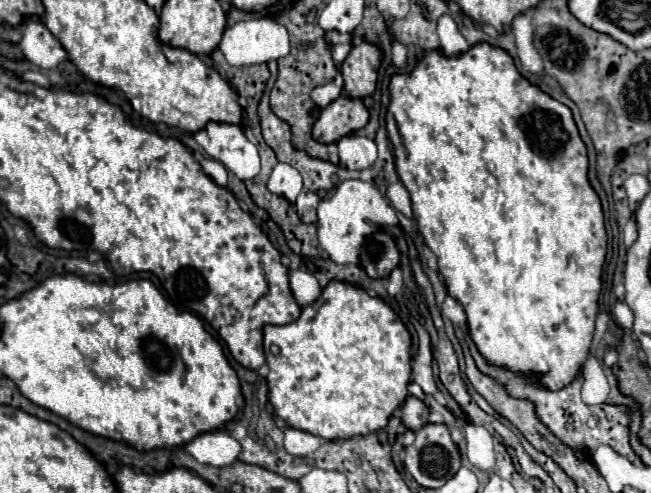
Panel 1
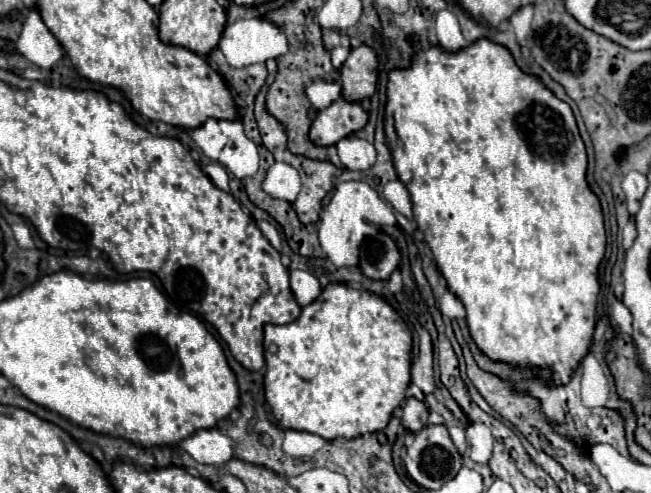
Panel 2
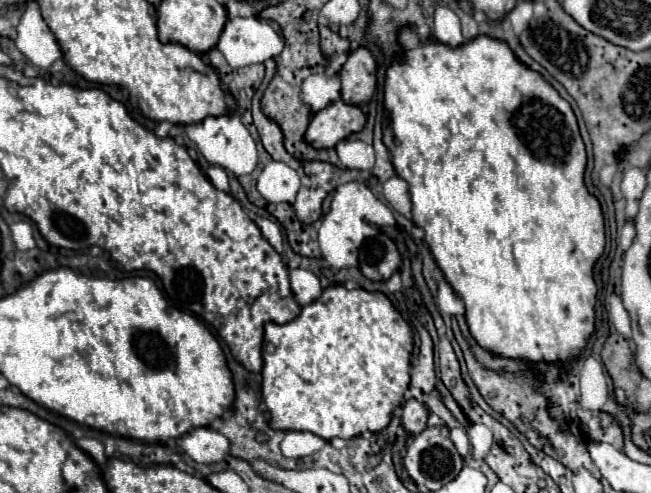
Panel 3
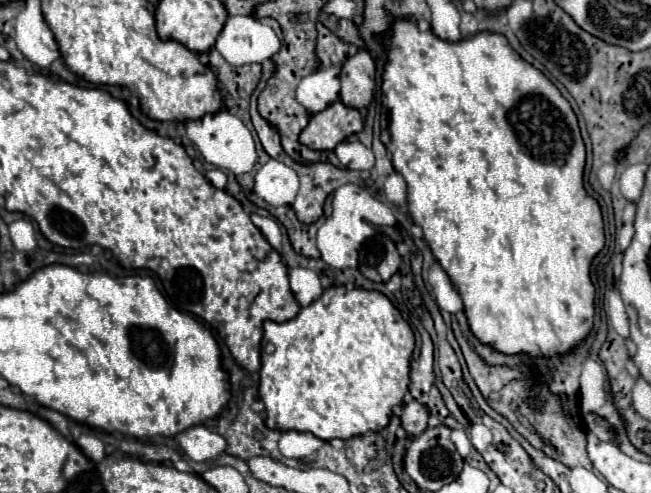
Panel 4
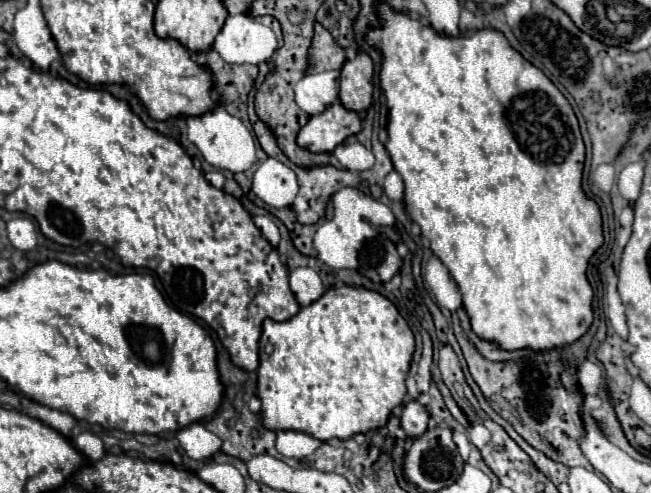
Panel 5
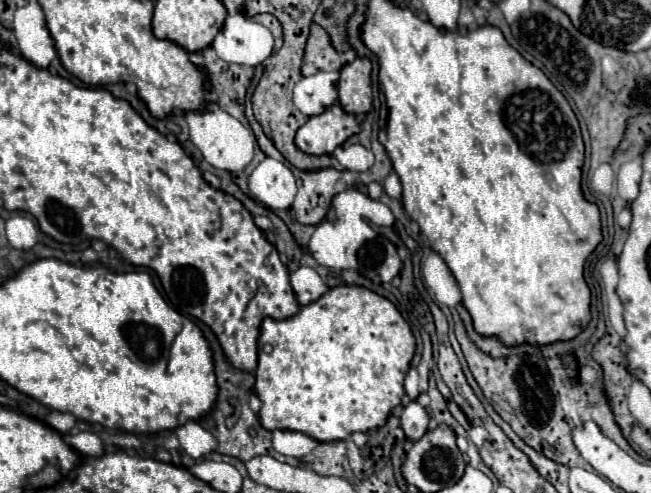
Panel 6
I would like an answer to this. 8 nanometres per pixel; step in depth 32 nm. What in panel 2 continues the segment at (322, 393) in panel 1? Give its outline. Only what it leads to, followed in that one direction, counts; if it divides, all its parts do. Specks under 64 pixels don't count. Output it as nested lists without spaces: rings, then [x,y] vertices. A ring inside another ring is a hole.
[[[328,284],[320,298],[316,298],[312,304],[302,308],[302,314],[298,320],[284,324],[284,326],[274,326],[274,324],[266,324],[264,326],[263,337],[264,358],[266,367],[266,376],[264,376],[264,386],[266,386],[266,402],[272,406],[272,414],[278,420],[280,428],[294,428],[294,430],[304,430],[304,432],[312,432],[318,434],[326,440],[334,440],[334,438],[356,438],[368,432],[378,432],[382,428],[386,428],[388,420],[392,418],[394,408],[398,408],[404,398],[406,398],[406,388],[410,384],[410,350],[412,350],[412,334],[406,326],[406,322],[400,318],[400,314],[380,296],[368,294],[366,290],[356,290],[350,288],[346,284]],[[274,344],[278,346],[278,352],[271,353],[268,347]]]

